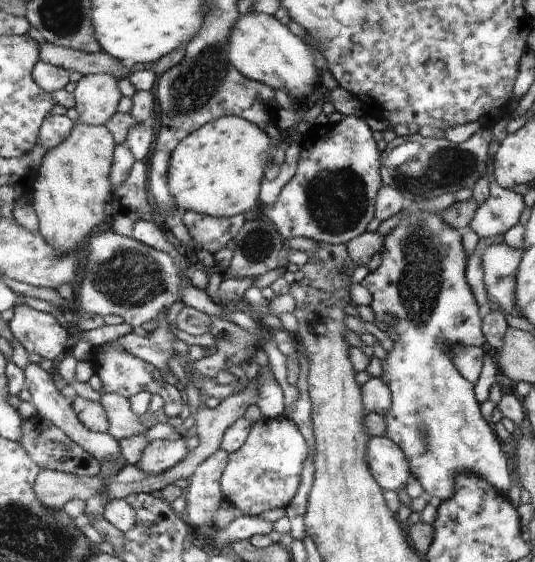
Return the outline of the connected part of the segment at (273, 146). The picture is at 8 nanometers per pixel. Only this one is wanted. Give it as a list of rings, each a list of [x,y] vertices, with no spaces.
[[[222,116],[220,120],[210,122],[193,132],[178,146],[170,166],[170,190],[174,192],[178,206],[186,211],[224,218],[240,213],[255,214],[260,203],[260,184],[268,160],[271,160],[272,164],[282,165],[285,160],[284,146],[274,142],[262,128],[249,120],[237,116]]]

